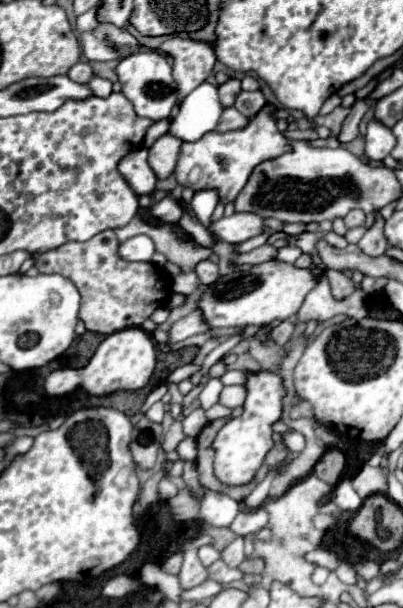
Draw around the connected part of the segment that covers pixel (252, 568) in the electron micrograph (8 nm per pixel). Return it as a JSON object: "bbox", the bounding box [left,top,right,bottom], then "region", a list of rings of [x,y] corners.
{"bbox":[240,558,264,574],"region":[[[248,558],[240,564],[240,570],[244,574],[260,574],[264,570],[264,560],[262,558]]]}

